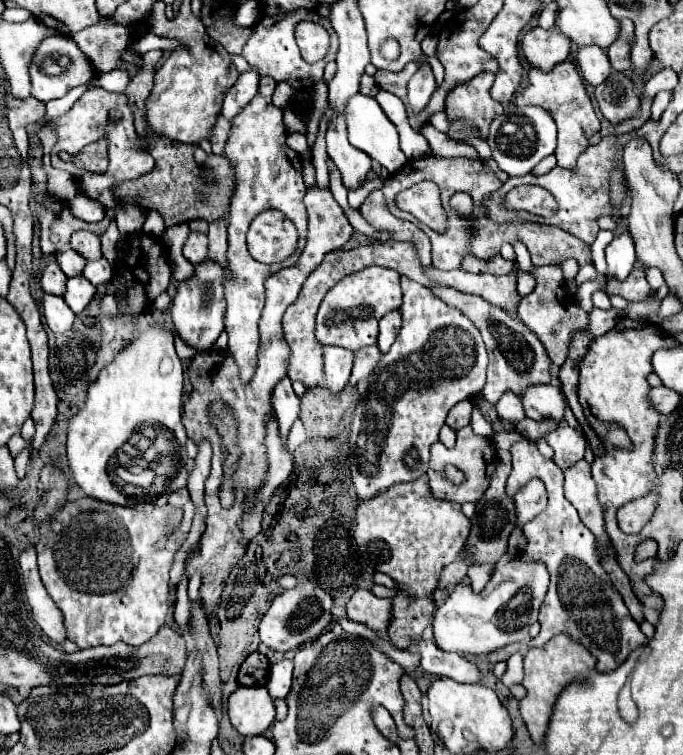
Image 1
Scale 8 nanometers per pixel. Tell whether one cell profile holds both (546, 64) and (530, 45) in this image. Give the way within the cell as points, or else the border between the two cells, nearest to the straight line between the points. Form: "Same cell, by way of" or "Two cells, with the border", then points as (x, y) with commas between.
Same cell, by way of (539, 54)

